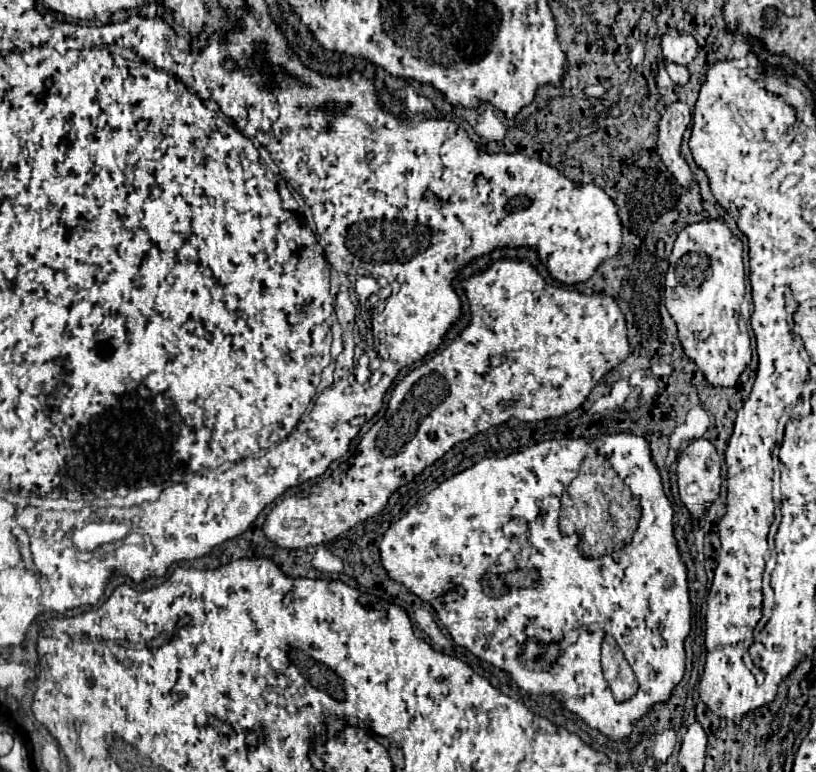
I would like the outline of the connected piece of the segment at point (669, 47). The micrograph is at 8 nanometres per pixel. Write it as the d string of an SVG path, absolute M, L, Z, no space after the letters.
M663 34L662 54L675 64L689 64L697 56L697 42L691 34Z

